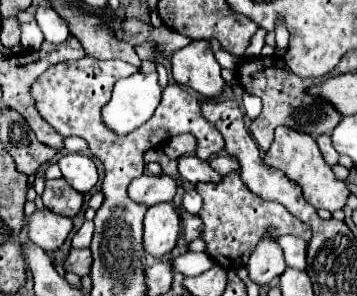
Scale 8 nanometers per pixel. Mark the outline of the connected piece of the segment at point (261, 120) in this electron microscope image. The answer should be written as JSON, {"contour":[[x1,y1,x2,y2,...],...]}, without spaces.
{"contour":[[266,56,266,58,248,58,242,60,240,66,236,68,236,78,240,80,240,86,250,92,260,96,262,100,262,114,252,122,250,134,256,140,260,150,268,150,274,138,274,128,278,126,288,126,294,128,296,132,304,132,310,136,320,136,320,134,332,134,336,124,340,122,340,112,332,108,326,100,320,100,318,96,308,96,308,88,324,82,316,78,300,78,296,76,284,62,284,58,278,56]]}

